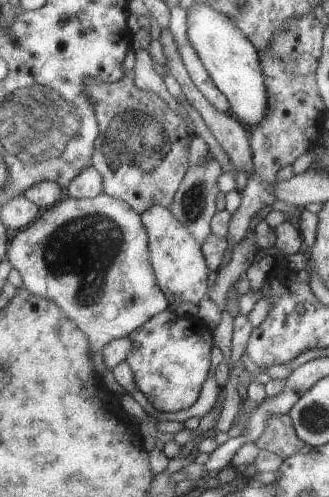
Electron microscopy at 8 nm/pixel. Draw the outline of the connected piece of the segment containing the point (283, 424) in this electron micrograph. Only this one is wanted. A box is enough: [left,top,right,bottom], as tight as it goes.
[254,413,312,459]

